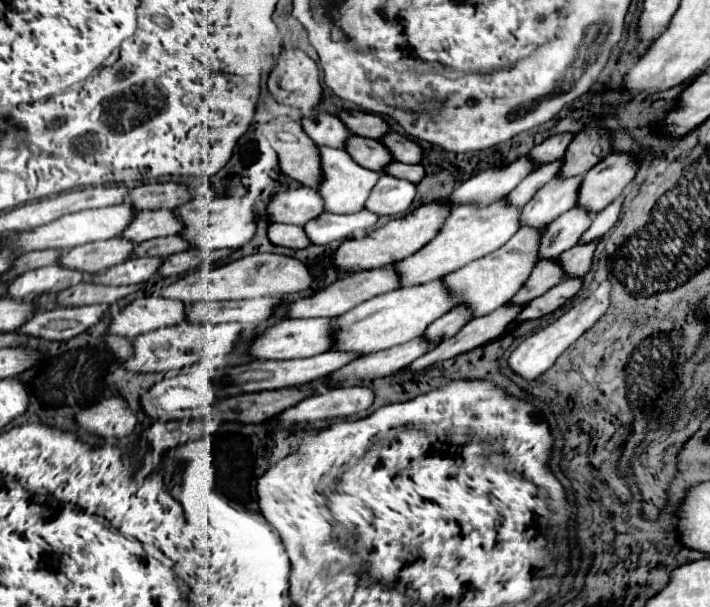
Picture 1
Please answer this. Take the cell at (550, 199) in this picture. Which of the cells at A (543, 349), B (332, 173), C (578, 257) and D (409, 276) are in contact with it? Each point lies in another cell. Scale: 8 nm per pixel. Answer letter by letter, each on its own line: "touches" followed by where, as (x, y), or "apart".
A: apart
B: apart
C: apart
D: touches (520, 217)

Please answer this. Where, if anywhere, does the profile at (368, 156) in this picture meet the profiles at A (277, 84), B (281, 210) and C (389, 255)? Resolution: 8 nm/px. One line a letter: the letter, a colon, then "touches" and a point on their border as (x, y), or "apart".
A: apart
B: apart
C: apart

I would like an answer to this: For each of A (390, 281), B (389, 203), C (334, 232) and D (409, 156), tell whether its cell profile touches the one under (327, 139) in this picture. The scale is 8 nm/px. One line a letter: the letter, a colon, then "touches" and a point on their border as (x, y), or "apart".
A: apart
B: apart
C: apart
D: apart

